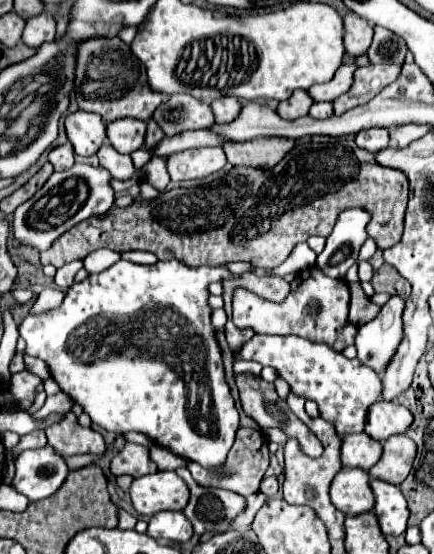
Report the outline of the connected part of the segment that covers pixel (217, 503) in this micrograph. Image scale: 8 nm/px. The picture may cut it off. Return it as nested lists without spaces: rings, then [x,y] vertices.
[[[186,466],[178,468],[176,474],[186,482],[190,490],[190,500],[184,508],[184,514],[192,522],[196,534],[224,532],[230,520],[246,506],[246,498],[240,498],[240,494],[198,486]]]

